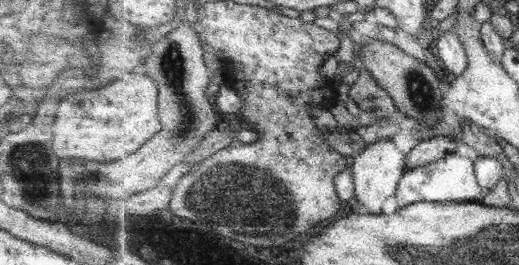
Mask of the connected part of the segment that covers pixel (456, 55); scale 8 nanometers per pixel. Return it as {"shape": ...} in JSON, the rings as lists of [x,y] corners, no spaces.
{"shape":[[[454,28],[436,36],[436,48],[445,68],[459,77],[469,65],[464,45]]]}

